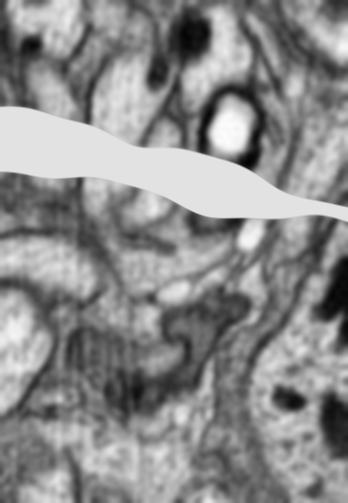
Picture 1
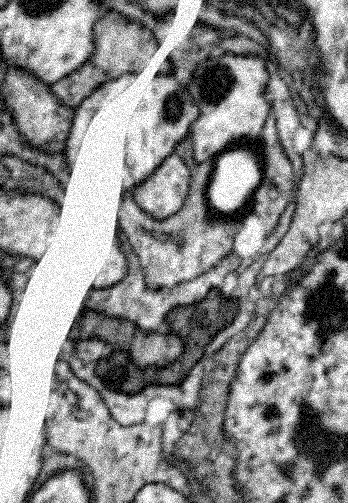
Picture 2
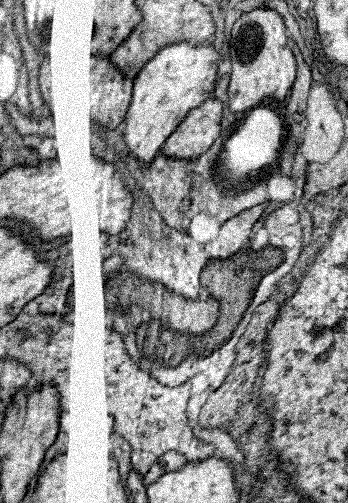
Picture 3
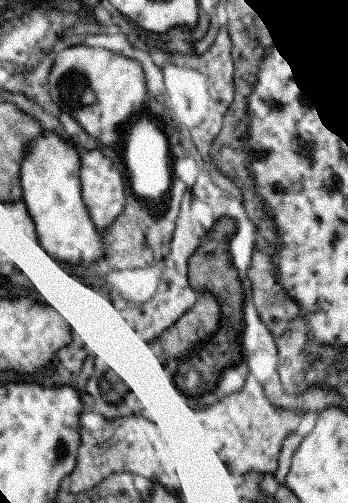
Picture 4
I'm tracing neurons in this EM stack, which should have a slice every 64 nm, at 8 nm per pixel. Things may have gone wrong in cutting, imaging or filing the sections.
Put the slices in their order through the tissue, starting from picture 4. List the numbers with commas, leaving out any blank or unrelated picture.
4, 3, 1, 2

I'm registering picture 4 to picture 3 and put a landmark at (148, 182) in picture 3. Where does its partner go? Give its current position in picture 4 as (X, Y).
(106, 256)

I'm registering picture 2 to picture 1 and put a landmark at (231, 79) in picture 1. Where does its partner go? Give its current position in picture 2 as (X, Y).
(240, 139)

